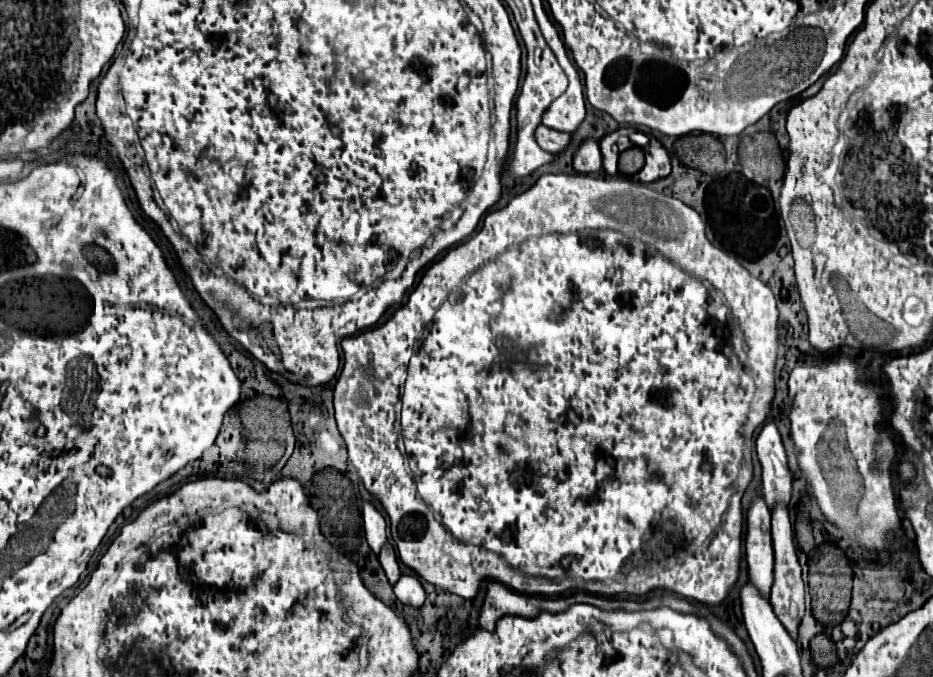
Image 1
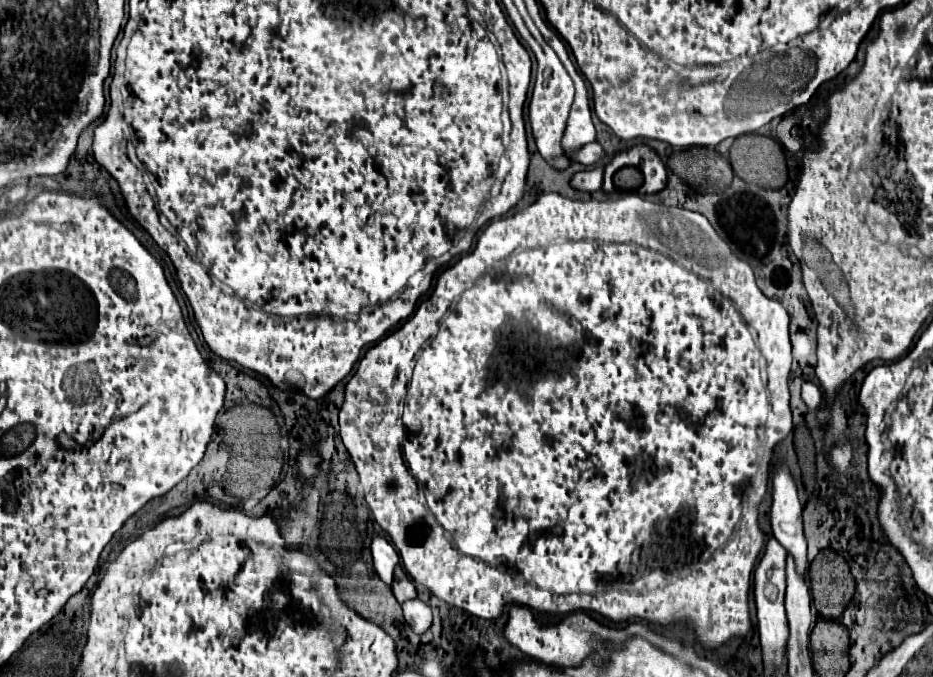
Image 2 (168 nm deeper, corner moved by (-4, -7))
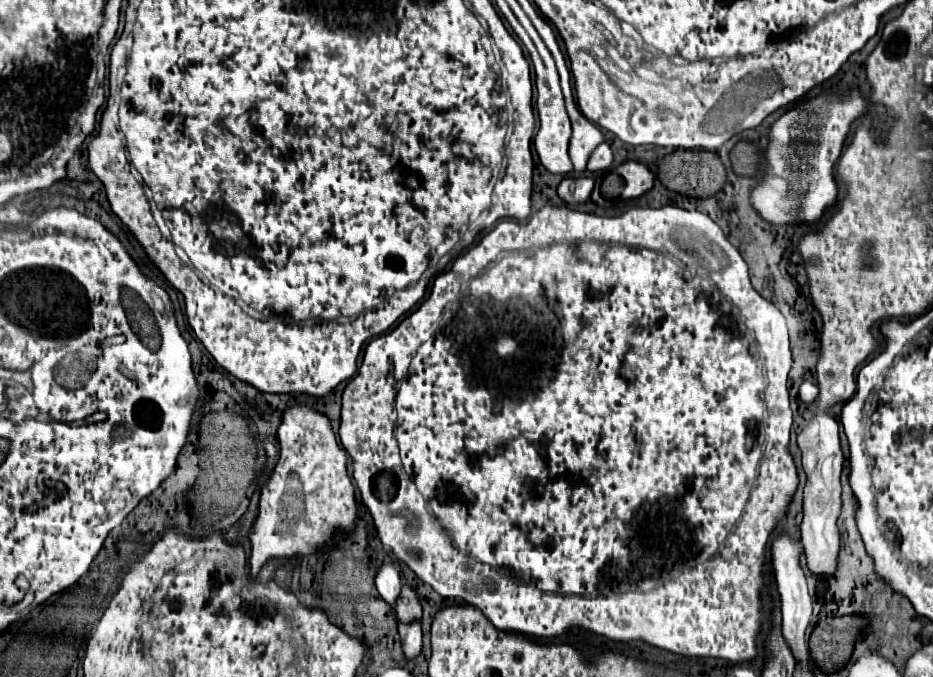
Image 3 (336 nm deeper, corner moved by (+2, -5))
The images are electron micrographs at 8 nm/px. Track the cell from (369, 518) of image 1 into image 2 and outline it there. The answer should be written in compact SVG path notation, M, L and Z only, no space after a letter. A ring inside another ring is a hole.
M375 537L371 543L371 551L373 551L373 563L375 563L375 571L379 575L379 579L387 585L393 583L395 577L395 567L399 563L399 555L393 549L393 545L389 541L385 541L383 537Z

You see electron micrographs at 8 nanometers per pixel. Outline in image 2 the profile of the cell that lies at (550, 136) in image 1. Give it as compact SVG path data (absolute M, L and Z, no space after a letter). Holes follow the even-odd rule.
M589 143L585 145L583 149L579 149L579 153L575 153L575 159L581 163L581 165L595 165L599 163L601 159L605 157L605 151L599 143Z

